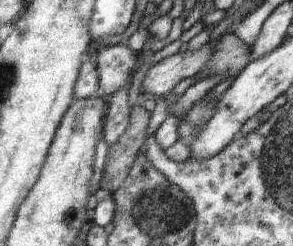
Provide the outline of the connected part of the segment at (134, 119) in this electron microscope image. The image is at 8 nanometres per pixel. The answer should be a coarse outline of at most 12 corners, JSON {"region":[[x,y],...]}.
{"region":[[130,108],[127,130],[109,146],[103,190],[118,191],[145,143],[150,114]]}

